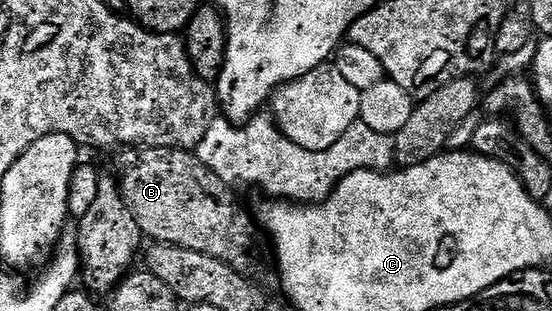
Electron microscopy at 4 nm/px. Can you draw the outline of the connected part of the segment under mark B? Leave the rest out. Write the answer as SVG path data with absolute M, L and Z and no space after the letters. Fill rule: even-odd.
M126 147L117 150L115 155L116 171L114 170L114 178L120 184L122 197L130 209L130 213L134 213L134 221L138 221L138 229L145 240L152 243L165 243L182 249L190 249L194 253L206 253L210 257L214 257L218 261L233 267L236 271L247 272L247 267L252 263L252 221L247 213L240 208L240 203L236 200L237 192L233 190L229 183L222 181L222 177L218 177L218 173L206 169L206 165L202 165L202 161L198 161L198 157L192 151L179 151L169 147Z

